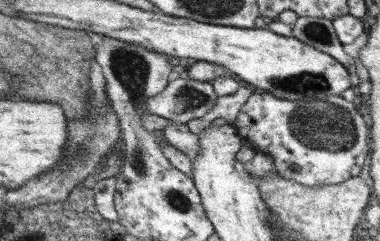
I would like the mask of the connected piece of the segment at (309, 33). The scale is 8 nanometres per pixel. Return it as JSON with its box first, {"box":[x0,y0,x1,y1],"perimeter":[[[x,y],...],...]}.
{"box":[291,17,360,85],"perimeter":[[[297,17],[295,23],[291,25],[291,37],[300,39],[301,42],[308,43],[309,46],[316,47],[317,50],[324,51],[325,54],[332,55],[337,62],[346,66],[349,74],[352,75],[353,84],[360,85],[359,78],[355,73],[355,62],[349,57],[341,47],[330,20],[315,17]]]}

